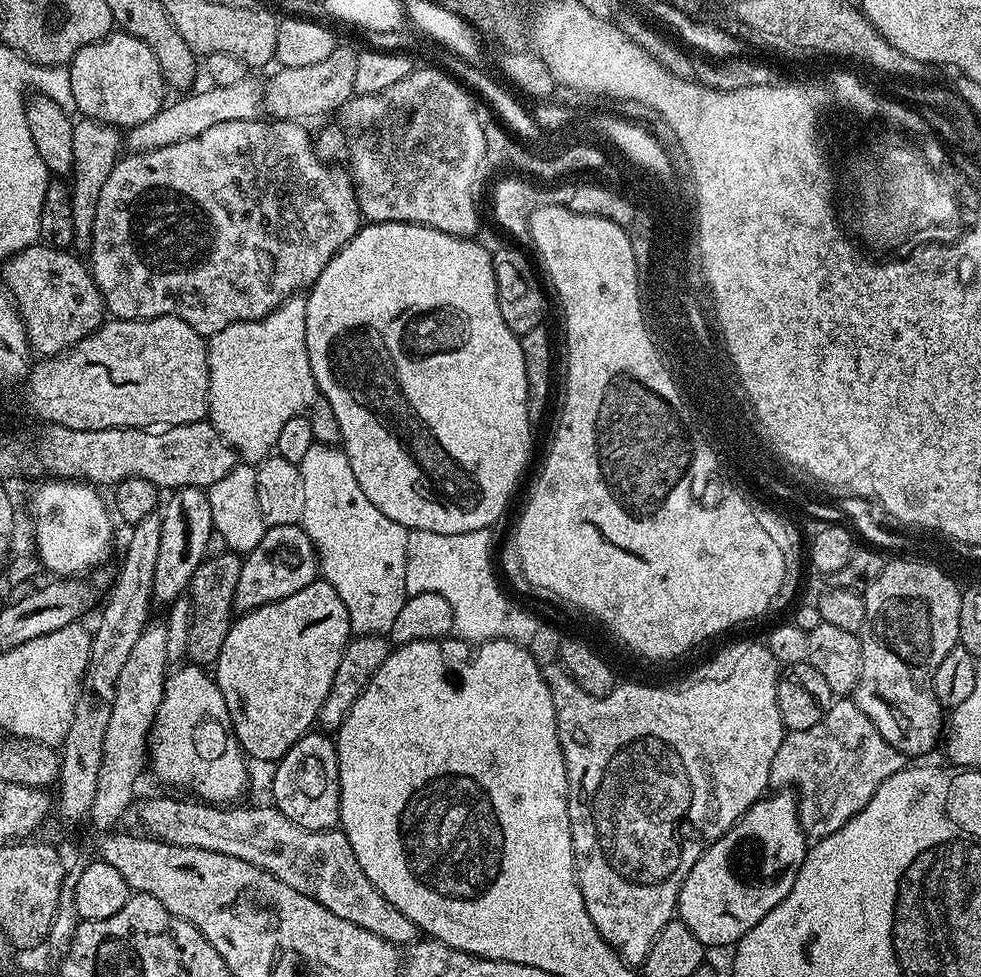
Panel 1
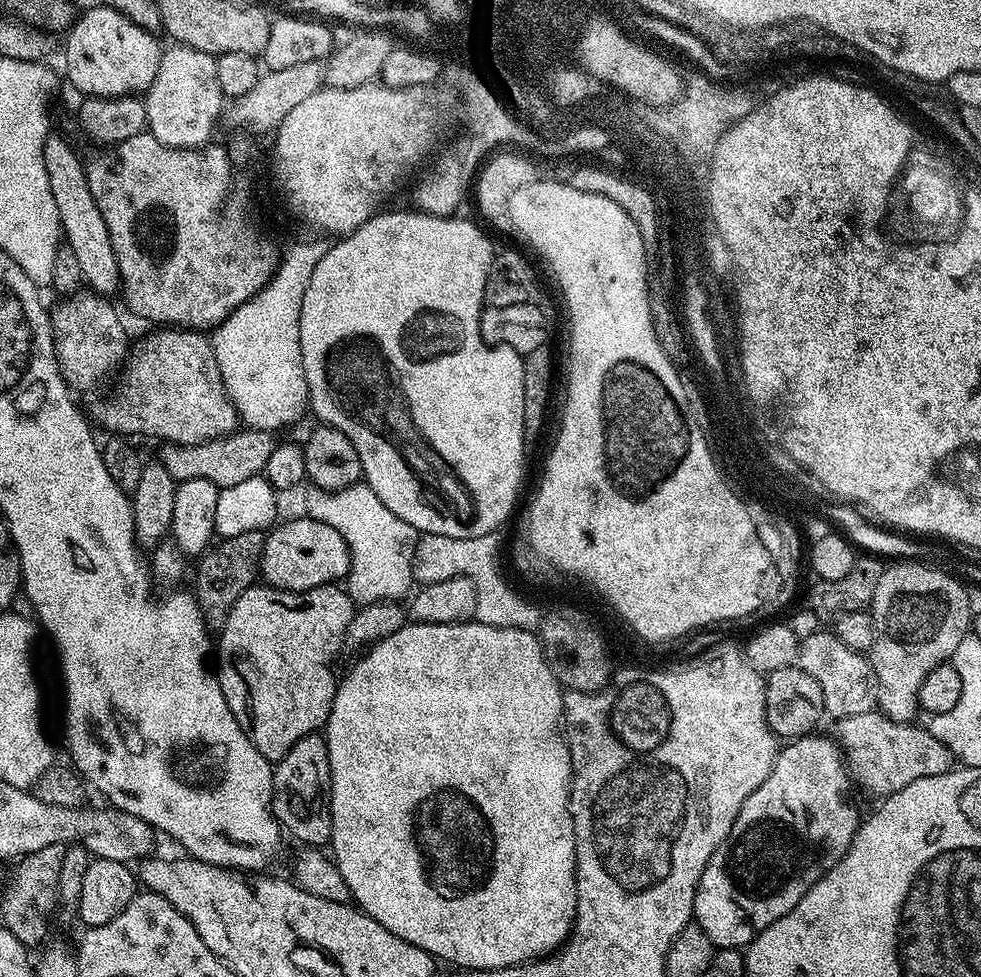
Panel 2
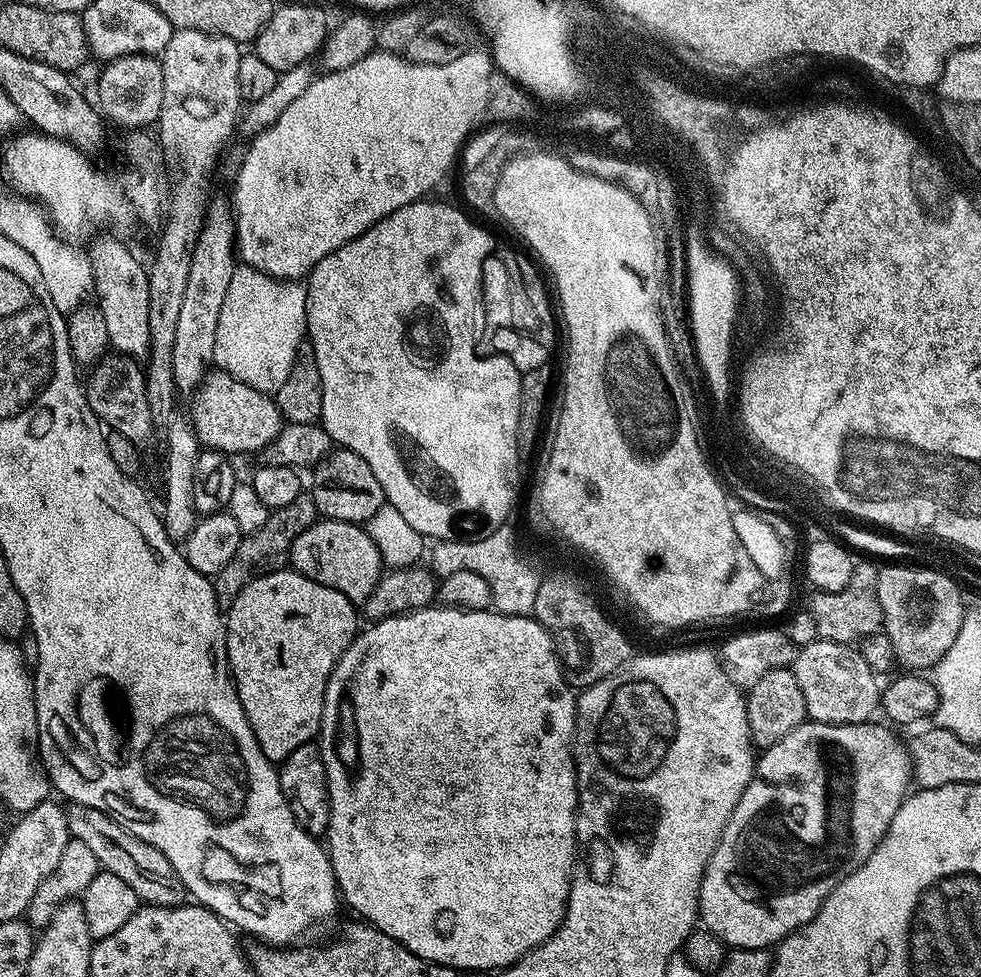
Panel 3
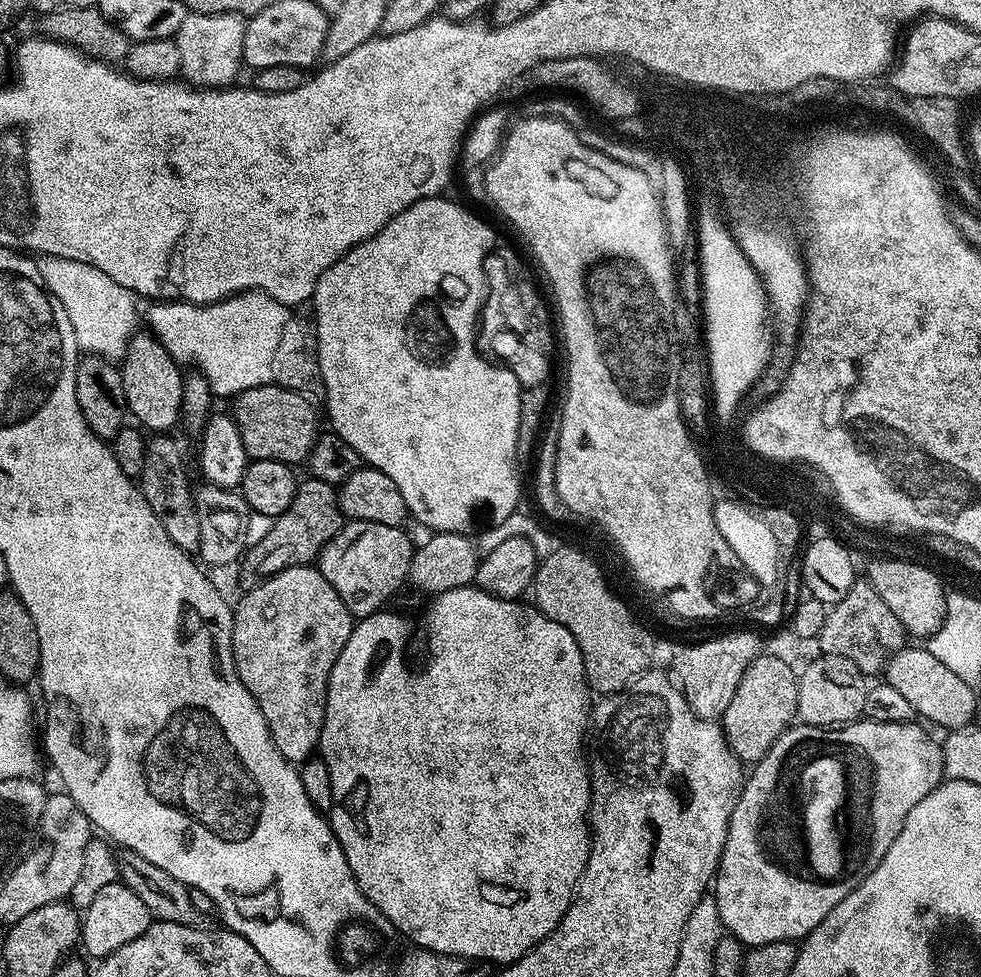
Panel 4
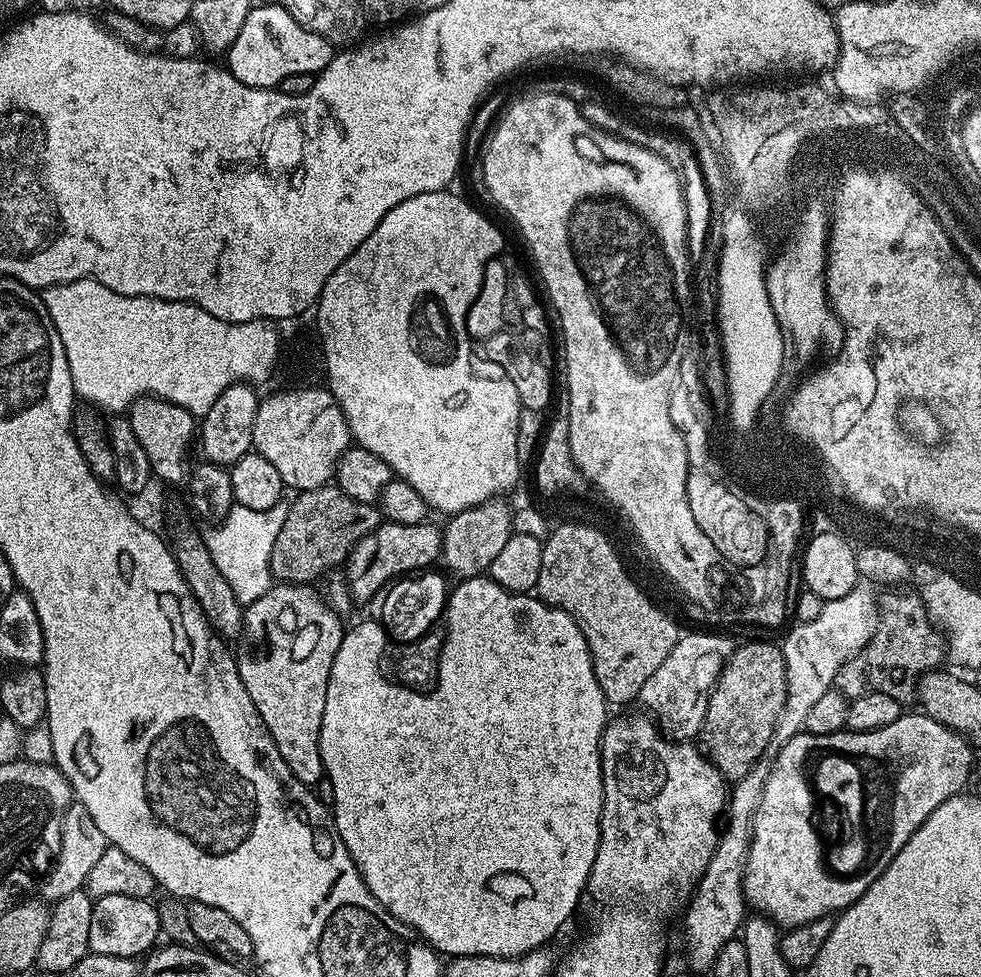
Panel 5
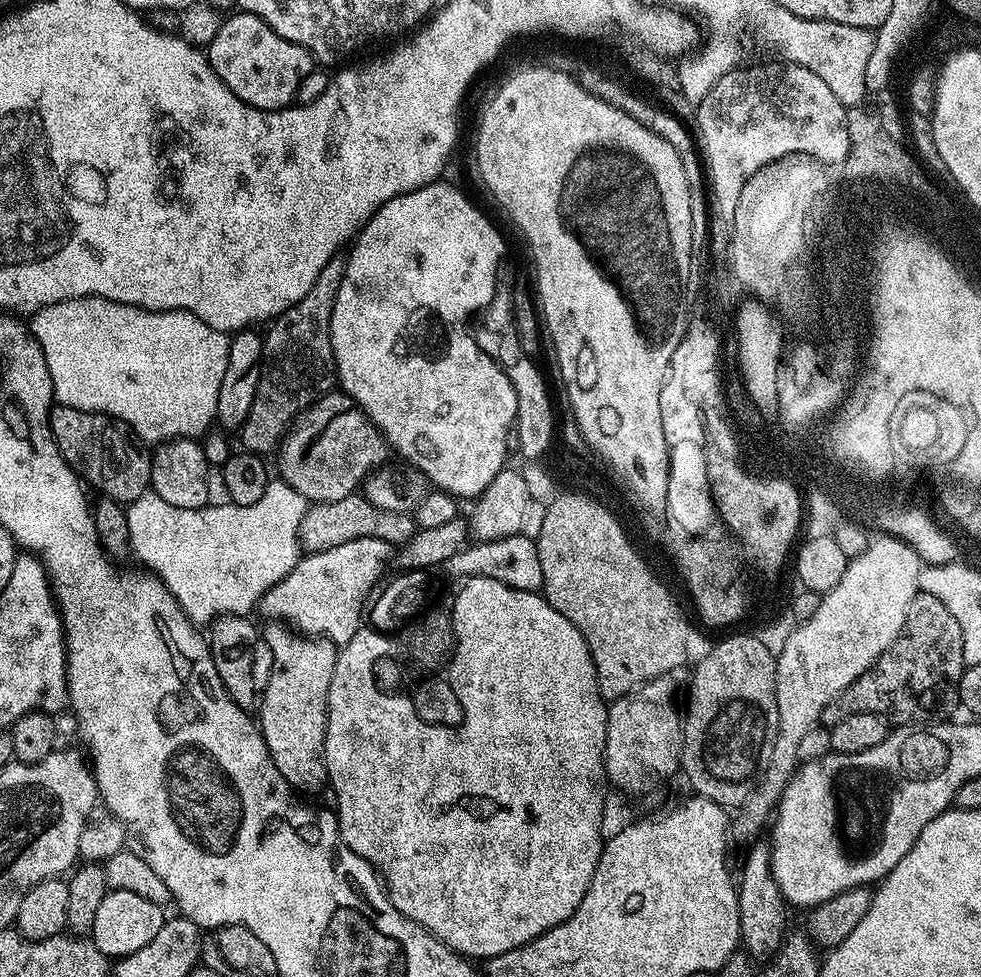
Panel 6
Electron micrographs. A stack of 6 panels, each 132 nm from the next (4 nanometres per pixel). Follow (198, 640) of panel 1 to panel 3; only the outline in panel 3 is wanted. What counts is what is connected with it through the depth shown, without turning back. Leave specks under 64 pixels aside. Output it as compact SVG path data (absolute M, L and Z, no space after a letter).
M301 494L298 498L294 498L294 502L290 502L290 506L275 509L264 525L247 533L241 539L234 556L214 576L216 600L220 603L221 609L227 610L242 590L242 586L246 586L256 576L265 576L268 572L277 571L283 565L280 563L288 560L288 552L292 549L296 535L315 524L317 519L318 513L311 495Z

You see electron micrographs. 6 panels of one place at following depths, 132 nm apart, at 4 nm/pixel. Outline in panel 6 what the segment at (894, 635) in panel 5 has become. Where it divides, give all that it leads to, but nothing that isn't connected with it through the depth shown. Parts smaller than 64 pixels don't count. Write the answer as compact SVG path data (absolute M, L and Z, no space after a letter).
M919 591L908 607L908 617L898 639L879 656L871 668L865 670L841 696L834 698L834 702L822 710L820 724L831 726L842 722L842 718L850 718L850 714L863 712L873 712L900 726L913 722L939 721L947 717L944 715L952 707L957 707L958 689L965 667L962 626L958 626L958 618L954 618L954 614L950 614L950 610L946 610L946 606L934 598L934 594Z

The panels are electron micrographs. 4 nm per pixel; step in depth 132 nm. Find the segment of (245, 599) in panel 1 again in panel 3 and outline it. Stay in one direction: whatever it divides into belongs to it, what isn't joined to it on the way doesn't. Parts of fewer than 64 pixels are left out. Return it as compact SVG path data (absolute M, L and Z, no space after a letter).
M320 518L315 524L298 533L292 543L292 549L288 552L288 560L295 571L302 573L303 576L314 582L322 582L322 586L330 586L334 590L346 594L346 598L357 606L363 605L364 600L370 598L374 586L382 575L380 551L378 546L374 546L367 527L341 520Z

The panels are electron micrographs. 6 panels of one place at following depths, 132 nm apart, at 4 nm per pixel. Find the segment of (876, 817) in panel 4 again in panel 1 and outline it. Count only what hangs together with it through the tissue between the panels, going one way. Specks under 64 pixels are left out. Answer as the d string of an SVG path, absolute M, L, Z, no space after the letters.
M776 790L765 795L750 805L731 830L722 834L700 855L680 887L678 919L694 930L694 938L706 946L712 947L713 944L720 948L723 944L735 945L750 929L758 926L758 922L762 922L762 918L766 918L766 914L770 914L770 910L774 910L774 906L778 906L786 894L790 894L790 886L794 884L809 847L804 827L800 824L797 797L788 790Z

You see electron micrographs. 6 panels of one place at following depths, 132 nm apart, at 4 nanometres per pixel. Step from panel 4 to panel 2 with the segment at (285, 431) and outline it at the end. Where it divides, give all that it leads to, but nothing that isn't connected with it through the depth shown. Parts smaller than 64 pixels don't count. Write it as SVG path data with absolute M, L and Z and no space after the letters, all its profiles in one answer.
M176 326L152 331L156 332L131 345L122 368L124 377L121 378L116 393L96 412L101 426L109 428L112 434L120 438L157 436L160 442L169 444L201 444L237 431L236 407L222 382L211 339L203 331L181 330Z

